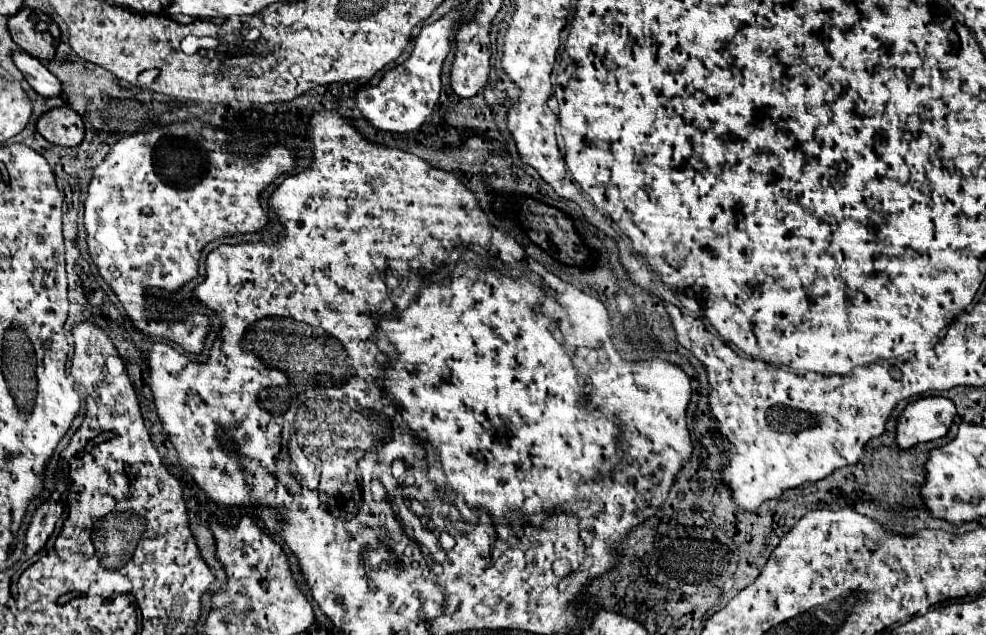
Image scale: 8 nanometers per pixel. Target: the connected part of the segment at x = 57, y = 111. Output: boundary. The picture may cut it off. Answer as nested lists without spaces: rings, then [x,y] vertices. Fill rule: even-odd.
[[[55,107],[43,113],[37,121],[37,131],[55,145],[75,147],[83,141],[85,127],[81,117],[69,107]]]

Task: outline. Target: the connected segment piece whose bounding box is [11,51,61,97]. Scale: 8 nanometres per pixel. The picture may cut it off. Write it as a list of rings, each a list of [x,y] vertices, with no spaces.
[[[17,51],[11,55],[13,63],[17,65],[17,69],[23,73],[23,77],[27,79],[27,83],[43,97],[57,97],[61,93],[61,83],[55,75],[51,75],[47,71],[47,67],[31,57],[29,53],[23,53],[23,51]]]

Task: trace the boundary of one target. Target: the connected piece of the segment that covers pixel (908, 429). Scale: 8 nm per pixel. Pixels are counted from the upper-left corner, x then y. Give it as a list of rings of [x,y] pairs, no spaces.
[[[921,397],[909,403],[897,417],[897,447],[909,449],[917,443],[947,435],[955,419],[955,405],[945,397]]]

